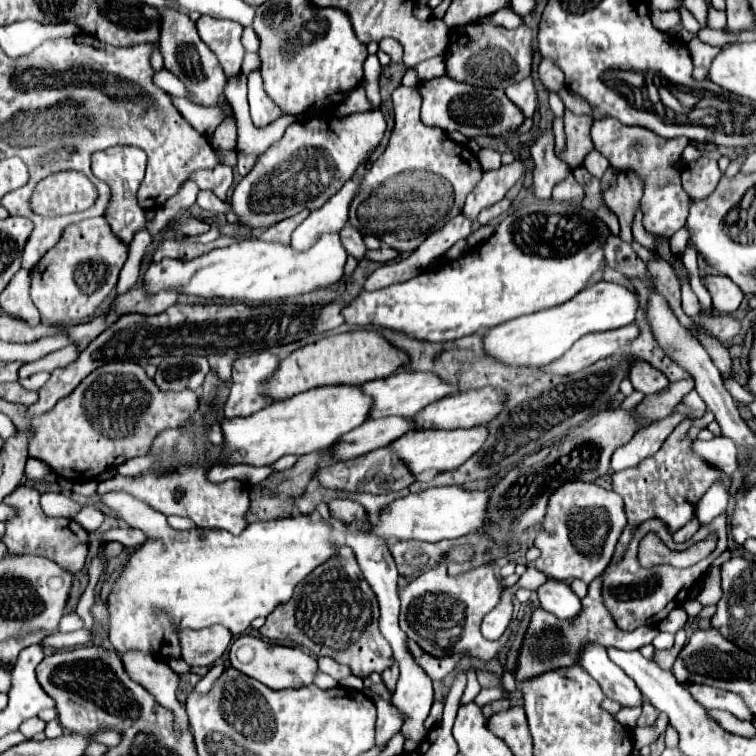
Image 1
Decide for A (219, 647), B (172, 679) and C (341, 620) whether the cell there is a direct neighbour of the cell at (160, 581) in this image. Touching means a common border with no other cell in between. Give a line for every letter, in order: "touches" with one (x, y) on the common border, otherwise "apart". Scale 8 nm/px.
A: touches (201, 629)
B: touches (141, 651)
C: touches (306, 577)

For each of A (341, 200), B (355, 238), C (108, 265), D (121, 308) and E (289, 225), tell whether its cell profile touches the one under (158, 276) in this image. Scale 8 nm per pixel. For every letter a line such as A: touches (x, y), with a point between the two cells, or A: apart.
A: touches (314, 244)
B: touches (342, 244)
C: apart
D: touches (160, 291)
E: touches (271, 242)

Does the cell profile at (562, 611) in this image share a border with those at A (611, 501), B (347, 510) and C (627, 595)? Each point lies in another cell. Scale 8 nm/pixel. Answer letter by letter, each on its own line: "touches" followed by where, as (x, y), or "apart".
A: touches (558, 579)
B: apart
C: apart

